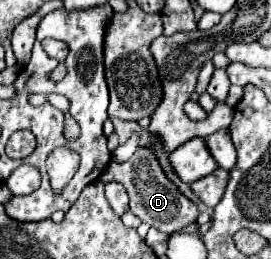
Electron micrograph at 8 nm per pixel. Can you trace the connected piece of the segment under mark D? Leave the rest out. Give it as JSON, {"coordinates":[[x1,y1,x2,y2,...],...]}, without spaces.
{"coordinates":[[139,147,133,153,133,157,129,161,125,161,125,163,117,163,113,159,111,163,107,163,107,167,105,167,105,171,101,173,99,179,101,181,117,181,117,183,121,183,127,189,129,199,131,199,129,211,133,215,137,215,141,221,149,223,151,227,155,227,155,229,159,229,159,231,163,231,167,235,171,235,177,229,183,229,185,225,197,221,197,215,199,215,197,205,191,199,187,199,169,181,169,177,165,175,165,171,159,165,157,155,149,147]]}

